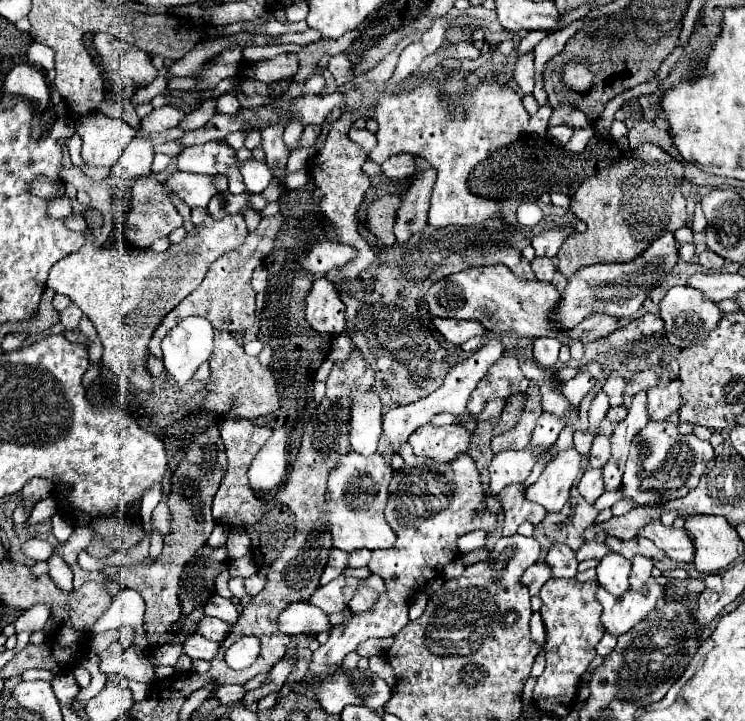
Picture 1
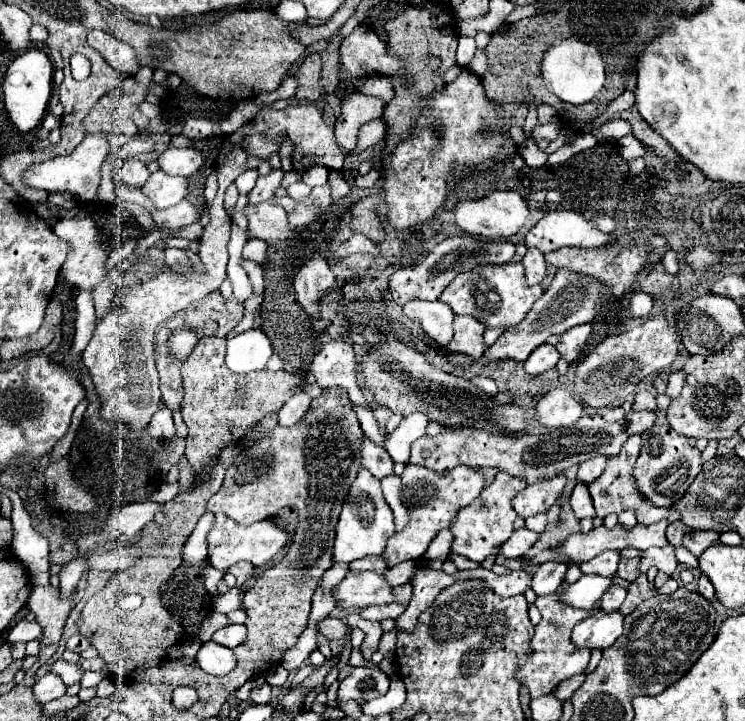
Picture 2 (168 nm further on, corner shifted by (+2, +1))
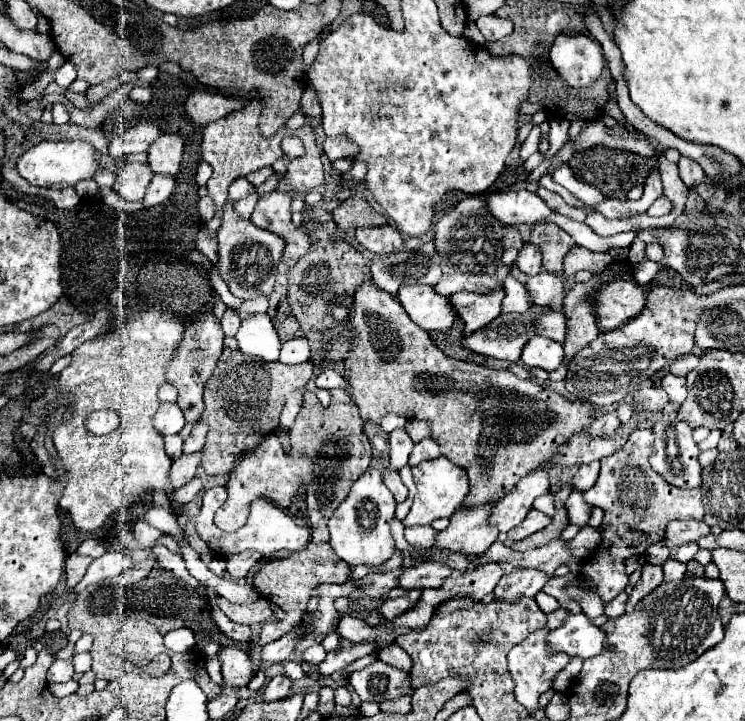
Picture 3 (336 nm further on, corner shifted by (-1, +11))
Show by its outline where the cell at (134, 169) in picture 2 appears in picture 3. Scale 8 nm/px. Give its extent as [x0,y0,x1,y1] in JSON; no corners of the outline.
[116,164,154,202]

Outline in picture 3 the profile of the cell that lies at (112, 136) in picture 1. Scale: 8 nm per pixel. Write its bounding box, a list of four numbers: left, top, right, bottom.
[16,140,102,188]

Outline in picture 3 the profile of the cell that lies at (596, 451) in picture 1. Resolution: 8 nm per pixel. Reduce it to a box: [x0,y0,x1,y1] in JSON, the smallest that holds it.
[572,462,600,492]

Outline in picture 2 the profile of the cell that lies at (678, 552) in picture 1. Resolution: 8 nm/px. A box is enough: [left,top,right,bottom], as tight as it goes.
[683,530,719,556]

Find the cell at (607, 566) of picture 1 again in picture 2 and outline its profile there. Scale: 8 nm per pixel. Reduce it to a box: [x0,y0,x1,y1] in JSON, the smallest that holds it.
[601,582,625,610]

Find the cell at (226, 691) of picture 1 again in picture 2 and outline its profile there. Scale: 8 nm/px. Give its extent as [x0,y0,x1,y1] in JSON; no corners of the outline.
[249,682,271,704]

